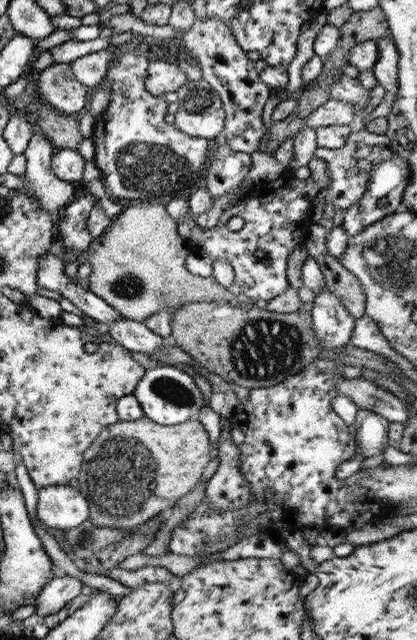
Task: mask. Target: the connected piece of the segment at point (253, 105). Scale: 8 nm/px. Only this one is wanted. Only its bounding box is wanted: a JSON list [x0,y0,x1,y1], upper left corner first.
[178,17,273,155]

